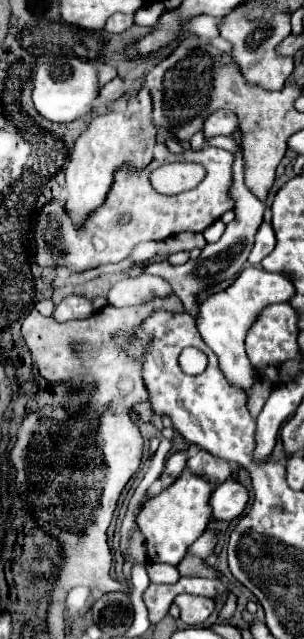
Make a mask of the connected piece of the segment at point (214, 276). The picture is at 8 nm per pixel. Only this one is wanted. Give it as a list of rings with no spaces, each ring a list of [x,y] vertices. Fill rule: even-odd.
[[[241,154],[235,156],[235,164],[233,164],[233,188],[231,188],[231,196],[235,200],[235,214],[237,214],[237,218],[231,224],[227,224],[227,230],[225,230],[225,234],[221,236],[219,242],[207,244],[201,250],[199,258],[195,258],[195,260],[191,258],[183,266],[173,266],[167,260],[159,260],[159,262],[151,262],[151,264],[147,264],[143,268],[145,274],[161,276],[163,280],[167,280],[173,286],[173,292],[183,302],[185,312],[189,312],[189,316],[193,316],[195,320],[197,320],[197,308],[199,308],[199,302],[197,302],[199,292],[211,288],[213,284],[217,284],[221,280],[233,278],[235,274],[241,272],[241,268],[247,262],[247,256],[249,256],[249,252],[253,248],[255,232],[257,232],[257,228],[263,222],[265,204],[257,196],[253,196],[253,192],[245,186],[245,180],[243,180],[243,158],[241,158]]]

